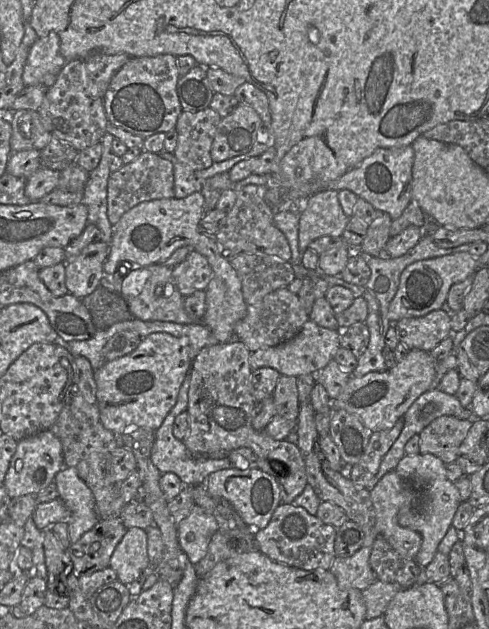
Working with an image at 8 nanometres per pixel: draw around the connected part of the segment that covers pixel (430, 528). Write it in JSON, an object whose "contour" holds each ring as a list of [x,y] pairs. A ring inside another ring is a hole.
{"contour":[[[432,454],[407,455],[399,461],[395,471],[401,479],[417,489],[421,504],[417,509],[401,508],[397,519],[400,526],[418,532],[422,537],[421,547],[415,561],[425,568],[437,553],[438,546],[452,524],[461,498],[455,484],[447,478],[445,464]]]}

